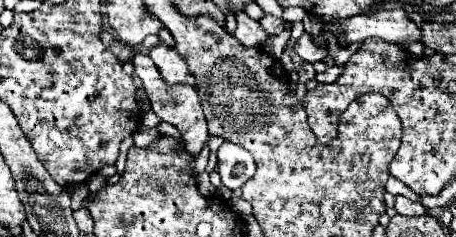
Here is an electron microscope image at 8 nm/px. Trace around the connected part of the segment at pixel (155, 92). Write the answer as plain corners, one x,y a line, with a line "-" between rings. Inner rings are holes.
136,51
136,57
132,59
134,61
134,73
142,79
144,83
144,89
152,101
152,111
166,123
174,125
180,133
182,133
182,141
184,141
184,149
190,153
190,155
198,155
204,147
204,143
208,141
208,127
206,127
206,119
204,119
204,113
202,113
202,105
198,101
198,93
196,93
196,87
192,85
174,85
170,87
168,83
164,83
164,79
160,79
160,73
156,69
156,65
152,63
152,59
144,53
138,53

